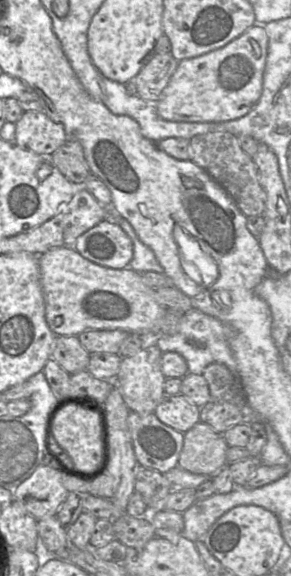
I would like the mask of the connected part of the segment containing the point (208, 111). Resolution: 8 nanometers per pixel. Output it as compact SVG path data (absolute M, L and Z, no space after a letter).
M255 23L224 47L179 61L155 103L157 114L173 122L226 122L245 116L262 94L267 54L264 24Z

